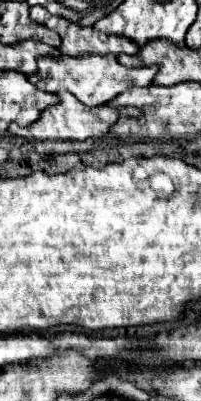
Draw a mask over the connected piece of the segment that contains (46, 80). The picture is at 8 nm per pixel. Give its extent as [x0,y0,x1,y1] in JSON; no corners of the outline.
[30,55,158,107]

